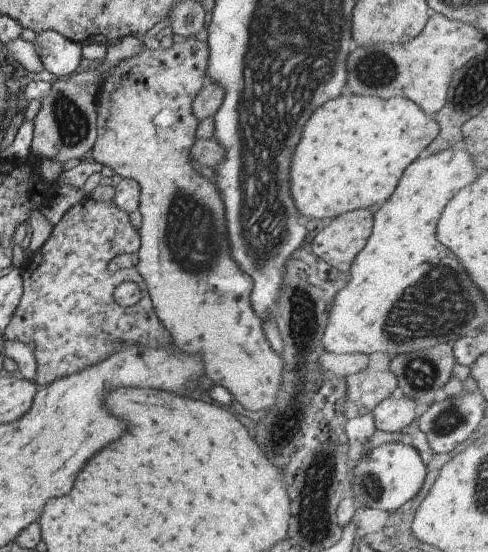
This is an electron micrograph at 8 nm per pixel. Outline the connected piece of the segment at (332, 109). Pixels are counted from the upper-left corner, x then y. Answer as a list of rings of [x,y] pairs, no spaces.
[[[349,93],[327,101],[307,121],[301,141],[295,149],[289,187],[296,210],[302,218],[307,215],[307,218],[315,217],[328,222],[353,209],[381,205],[385,199],[391,197],[405,167],[426,153],[437,134],[438,125],[432,115],[423,113],[417,104],[401,96],[382,100],[371,96],[357,97]]]

